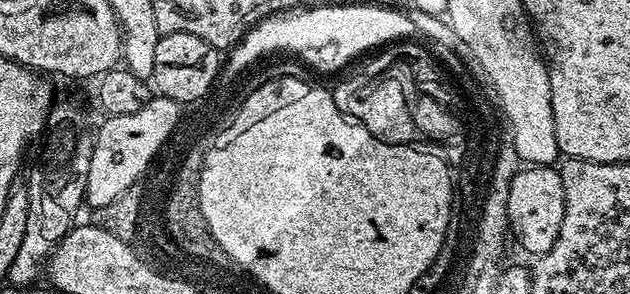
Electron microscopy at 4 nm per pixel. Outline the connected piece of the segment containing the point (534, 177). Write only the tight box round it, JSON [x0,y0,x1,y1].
[507,165,565,255]

